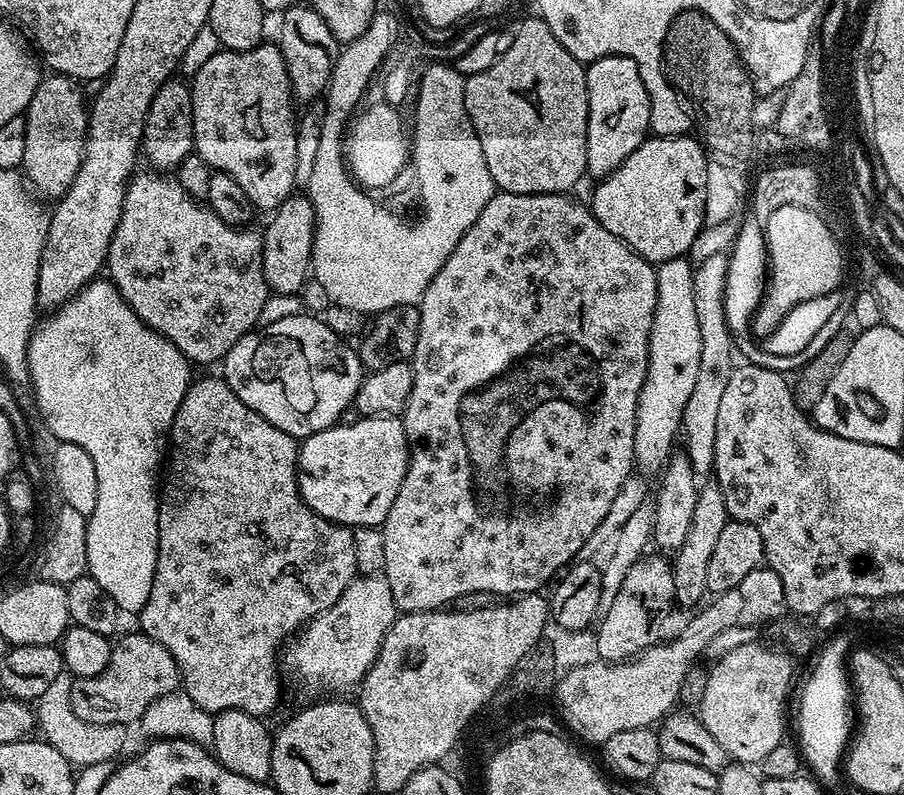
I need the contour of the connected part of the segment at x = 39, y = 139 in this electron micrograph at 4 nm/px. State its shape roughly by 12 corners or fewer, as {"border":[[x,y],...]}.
{"border":[[45,75],[30,98],[22,172],[44,196],[78,174],[90,111]]}

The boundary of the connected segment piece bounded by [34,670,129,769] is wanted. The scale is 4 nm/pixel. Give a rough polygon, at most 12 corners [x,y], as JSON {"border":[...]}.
{"border":[[67,670],[35,701],[43,739],[77,769],[115,761],[123,724],[82,722]]}

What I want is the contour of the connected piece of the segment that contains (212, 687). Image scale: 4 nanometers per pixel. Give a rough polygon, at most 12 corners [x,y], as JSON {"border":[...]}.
{"border":[[219,375],[174,414],[139,631],[259,718],[358,575],[297,437]]}

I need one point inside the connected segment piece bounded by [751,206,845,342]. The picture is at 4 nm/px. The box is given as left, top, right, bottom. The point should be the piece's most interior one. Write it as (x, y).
(803, 264)

